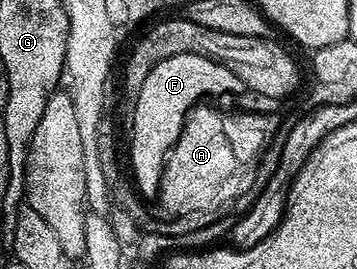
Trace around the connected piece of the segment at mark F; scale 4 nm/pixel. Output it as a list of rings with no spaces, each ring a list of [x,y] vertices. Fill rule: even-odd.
[[[183,54],[162,60],[142,80],[142,88],[134,96],[136,107],[132,110],[132,178],[146,197],[155,199],[160,193],[164,161],[184,127],[189,112],[205,101],[207,94],[240,94],[246,87],[230,68],[206,56]]]

